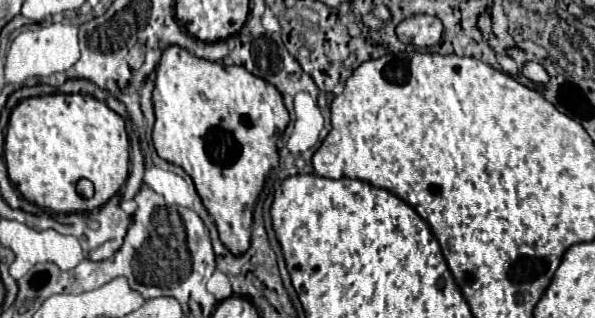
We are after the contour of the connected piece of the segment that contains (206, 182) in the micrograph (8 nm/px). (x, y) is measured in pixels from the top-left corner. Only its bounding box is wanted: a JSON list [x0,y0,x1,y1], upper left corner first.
[153,46,289,256]

